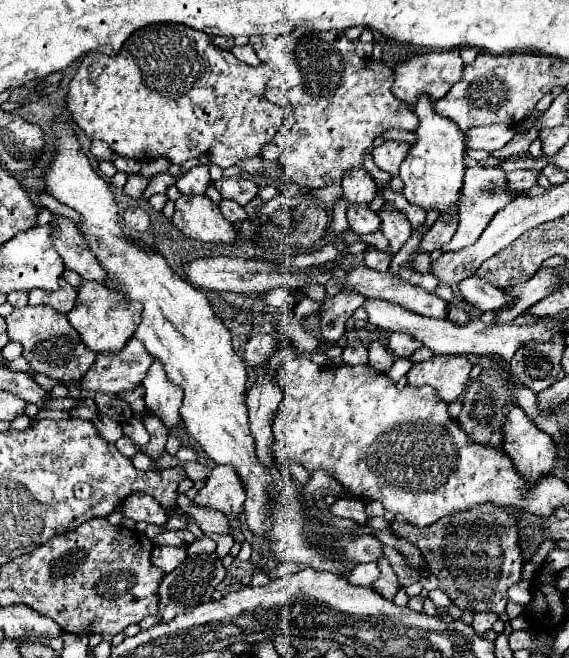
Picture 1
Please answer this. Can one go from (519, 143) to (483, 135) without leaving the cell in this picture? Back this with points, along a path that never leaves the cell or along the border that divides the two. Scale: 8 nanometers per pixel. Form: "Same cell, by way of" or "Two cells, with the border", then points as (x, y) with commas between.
Two cells, with the border (491, 153), (503, 148), (514, 137), (514, 135), (517, 132)

